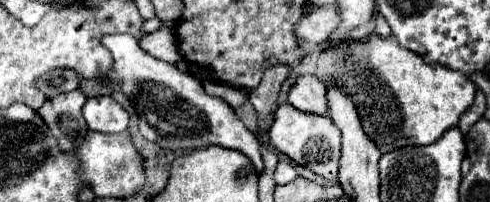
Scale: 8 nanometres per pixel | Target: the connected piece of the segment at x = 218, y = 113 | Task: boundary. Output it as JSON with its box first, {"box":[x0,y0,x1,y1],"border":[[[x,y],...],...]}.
{"box":[103,35,261,171],"border":[[[107,35],[103,37],[103,45],[111,51],[115,61],[109,77],[121,83],[121,91],[129,97],[139,117],[139,131],[145,139],[173,151],[205,149],[209,145],[237,149],[255,163],[257,171],[261,171],[261,145],[255,135],[237,119],[235,111],[223,99],[207,95],[193,75],[149,55],[131,35]]]}

